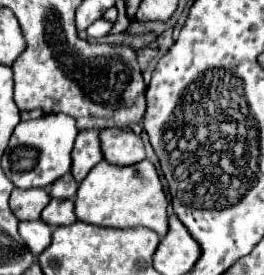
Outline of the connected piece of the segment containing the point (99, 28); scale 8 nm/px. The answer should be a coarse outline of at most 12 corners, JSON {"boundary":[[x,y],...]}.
{"boundary":[[99,18],[87,28],[91,38],[109,32],[111,22]]}

